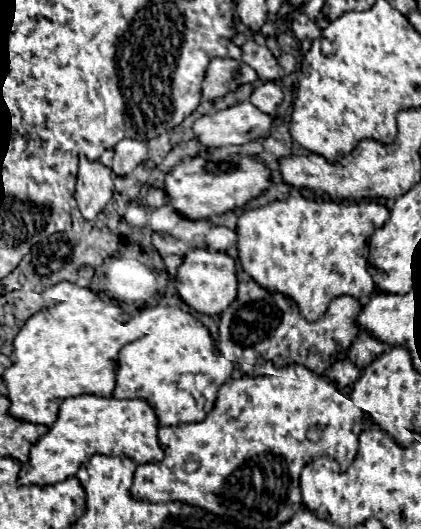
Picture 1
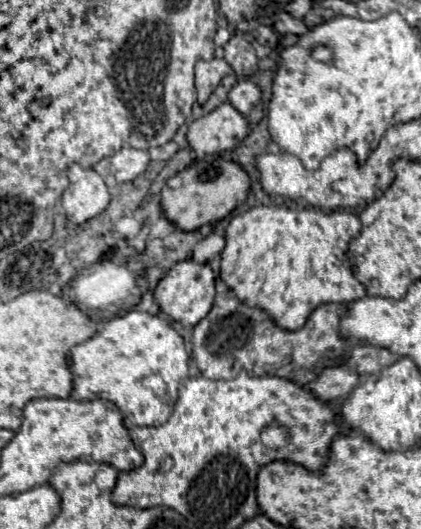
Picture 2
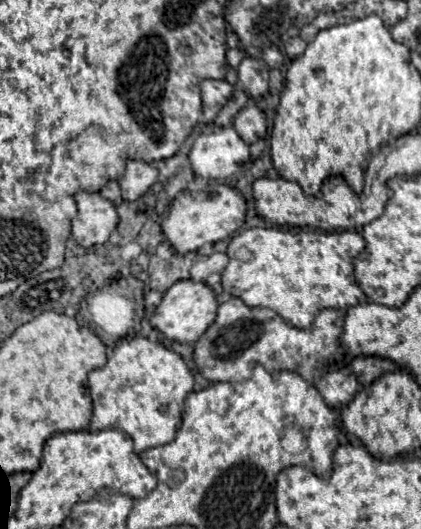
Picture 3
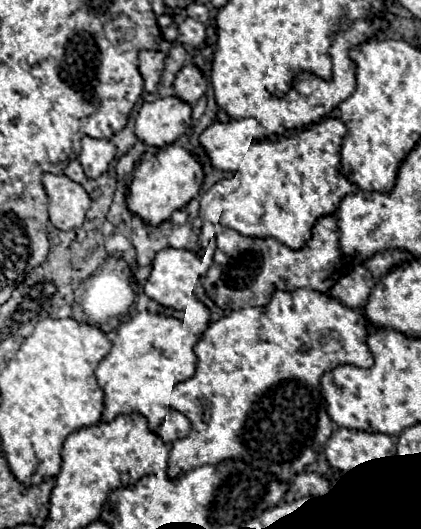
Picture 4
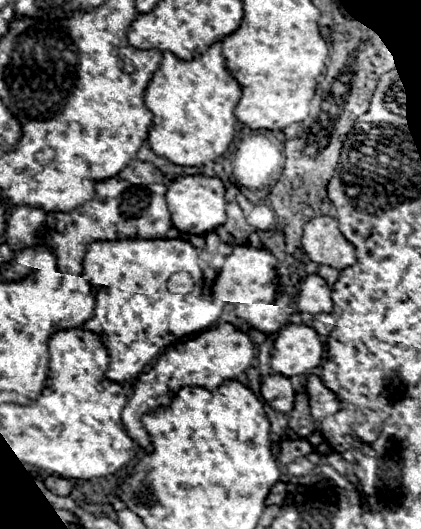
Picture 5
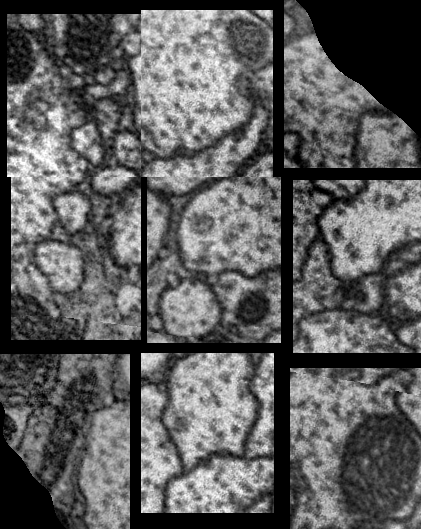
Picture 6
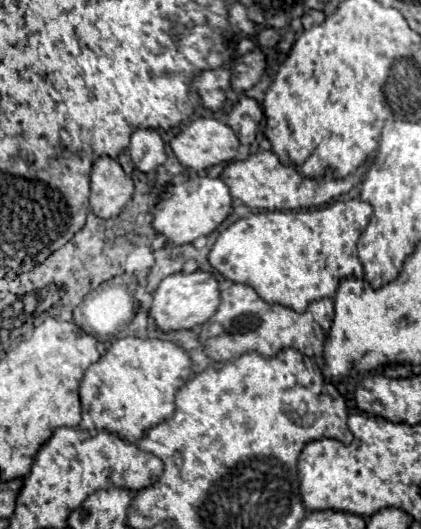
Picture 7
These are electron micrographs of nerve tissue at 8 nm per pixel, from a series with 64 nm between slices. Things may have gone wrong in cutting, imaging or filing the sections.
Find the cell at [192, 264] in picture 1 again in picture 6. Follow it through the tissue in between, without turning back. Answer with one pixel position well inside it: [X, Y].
[190, 310]

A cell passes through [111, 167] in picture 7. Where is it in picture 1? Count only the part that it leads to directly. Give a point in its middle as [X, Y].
[95, 186]

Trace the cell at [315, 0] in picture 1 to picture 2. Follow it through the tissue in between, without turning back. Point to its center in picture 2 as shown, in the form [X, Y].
[299, 6]

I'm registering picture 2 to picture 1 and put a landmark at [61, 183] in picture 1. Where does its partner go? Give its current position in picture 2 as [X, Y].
[44, 191]

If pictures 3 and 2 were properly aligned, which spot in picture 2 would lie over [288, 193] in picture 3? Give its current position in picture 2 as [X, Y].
[286, 166]

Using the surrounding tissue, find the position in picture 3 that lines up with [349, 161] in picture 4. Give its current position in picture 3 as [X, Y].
[362, 274]

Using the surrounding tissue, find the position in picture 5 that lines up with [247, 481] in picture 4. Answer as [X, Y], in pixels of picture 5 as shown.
[52, 11]

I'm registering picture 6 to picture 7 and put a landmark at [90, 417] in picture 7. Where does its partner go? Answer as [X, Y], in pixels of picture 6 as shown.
[188, 460]

